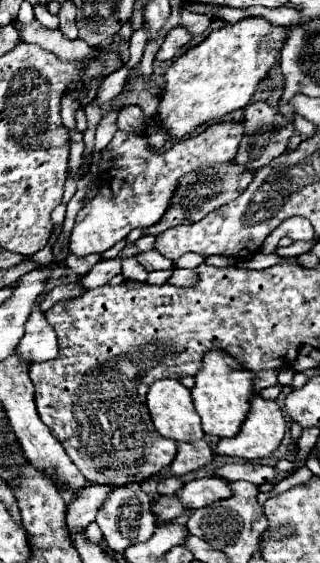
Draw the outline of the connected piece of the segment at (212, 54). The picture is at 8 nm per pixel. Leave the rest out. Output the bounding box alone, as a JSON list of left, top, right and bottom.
[157,17,289,139]

